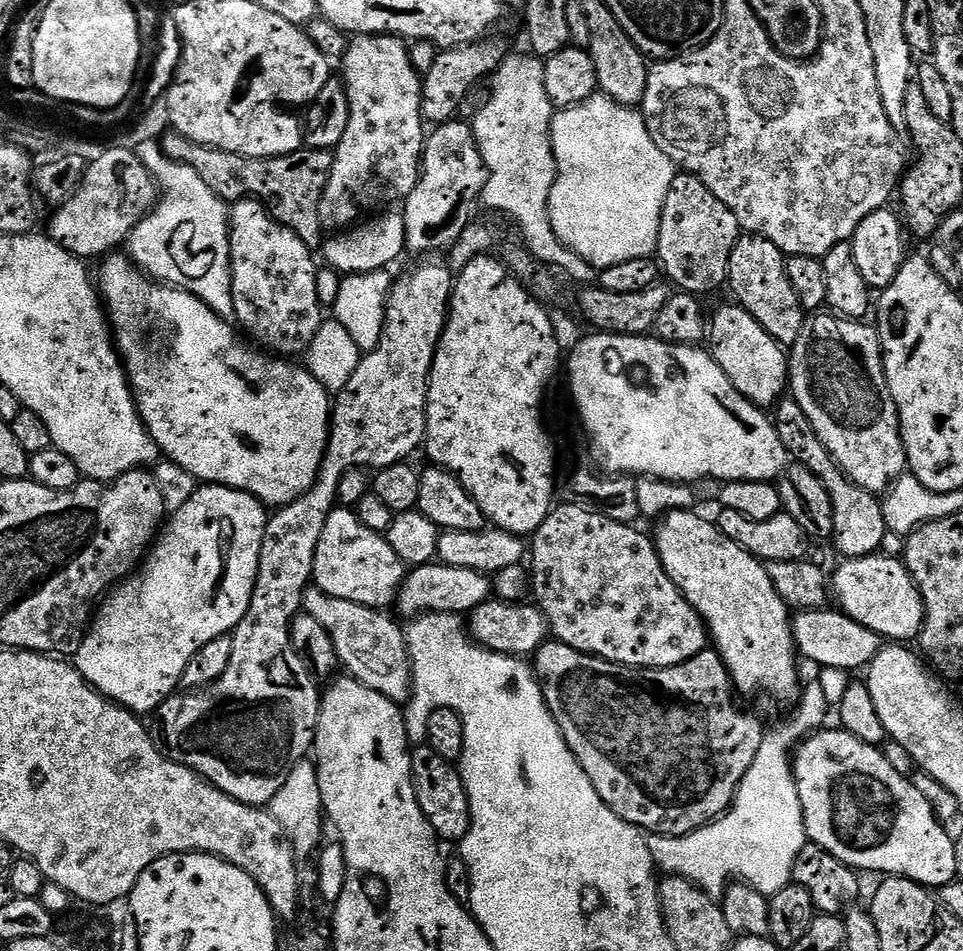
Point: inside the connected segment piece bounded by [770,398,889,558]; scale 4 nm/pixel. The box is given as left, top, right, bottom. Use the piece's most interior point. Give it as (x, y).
(859, 527)

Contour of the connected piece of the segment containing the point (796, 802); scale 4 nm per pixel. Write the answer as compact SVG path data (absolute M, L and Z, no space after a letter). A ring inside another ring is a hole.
M812 680L804 689L801 687L800 701L792 708L792 713L777 728L769 727L762 738L762 746L758 746L758 754L754 762L750 762L750 770L742 778L736 796L732 799L727 811L721 813L709 824L703 824L688 832L685 836L648 836L648 849L657 869L664 874L682 876L694 882L713 898L723 897L724 889L733 878L739 878L749 884L763 896L769 898L778 890L793 883L792 866L797 854L809 843L808 831L804 825L802 802L798 798L796 775L792 772L794 759L793 749L799 745L814 729L817 729L828 716L828 696L818 681Z

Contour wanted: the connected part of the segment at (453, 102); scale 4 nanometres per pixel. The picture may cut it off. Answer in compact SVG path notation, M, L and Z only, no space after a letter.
M493 38L477 40L474 44L463 44L457 48L445 48L437 51L432 58L432 64L422 76L422 114L429 125L443 124L457 115L460 103L468 92L471 84L480 79L491 77L496 67L504 61L506 49Z

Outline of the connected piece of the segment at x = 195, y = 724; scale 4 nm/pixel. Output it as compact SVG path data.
M440 254L425 255L417 259L420 261L409 272L393 279L388 292L382 338L373 352L361 355L354 374L350 374L350 382L346 382L331 405L328 445L316 480L297 500L277 507L269 515L262 538L254 594L242 622L238 622L236 631L231 633L234 654L230 654L226 674L204 688L167 696L159 706L158 717L164 727L164 740L168 743L167 755L243 804L271 805L274 794L278 794L282 782L286 782L292 765L313 751L322 692L319 687L316 689L317 681L302 658L294 654L288 628L296 613L301 611L304 591L310 586L318 538L322 536L322 526L326 526L326 518L337 503L338 482L342 474L351 468L367 469L368 464L373 464L376 470L394 466L407 461L408 455L419 444L421 447L425 443L428 431L428 375L436 344L448 319L448 302L452 298L454 283L454 272L448 269L444 258Z

